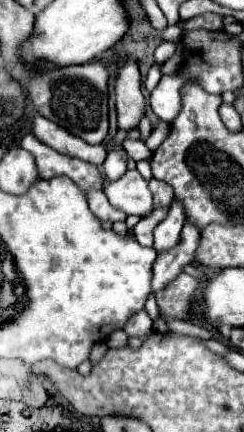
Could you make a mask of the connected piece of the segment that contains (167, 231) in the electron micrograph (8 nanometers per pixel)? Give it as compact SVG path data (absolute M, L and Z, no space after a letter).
M175 198L169 206L169 214L167 218L153 230L155 232L155 250L167 250L171 246L177 244L179 240L179 232L185 224L185 214L183 214L183 204Z

